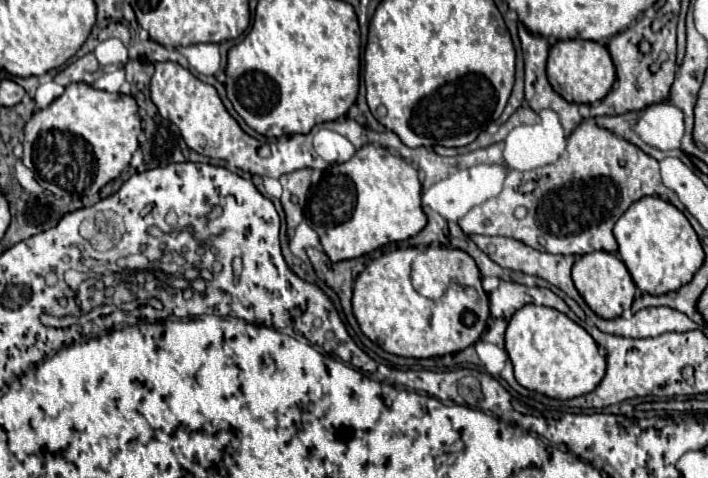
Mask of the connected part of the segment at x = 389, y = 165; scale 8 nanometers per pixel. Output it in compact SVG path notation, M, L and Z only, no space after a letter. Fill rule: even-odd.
M367 144L359 148L349 162L329 166L323 172L321 180L309 190L305 214L311 220L311 228L319 234L323 250L331 258L331 262L359 258L389 242L407 240L425 228L427 216L421 208L421 190L423 188L419 182L419 174L411 164L407 164L401 156L393 156L381 146Z

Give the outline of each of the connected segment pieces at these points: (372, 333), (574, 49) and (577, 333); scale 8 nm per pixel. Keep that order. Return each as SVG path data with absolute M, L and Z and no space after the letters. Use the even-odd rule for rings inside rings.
M445 246L407 248L379 256L357 276L353 314L361 332L385 352L435 358L461 352L481 338L489 320L489 296L467 252Z
M563 40L549 50L547 76L553 90L567 102L593 104L607 96L615 82L615 66L607 48L591 40Z
M527 304L513 314L505 332L505 350L513 362L515 378L523 388L557 400L569 400L593 392L607 370L607 362L587 330L559 310L547 306Z

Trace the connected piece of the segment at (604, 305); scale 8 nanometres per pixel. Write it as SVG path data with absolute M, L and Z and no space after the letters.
M591 252L581 256L573 264L573 282L587 306L601 318L617 318L623 314L623 310L631 308L633 304L633 294L635 294L635 284L633 278L623 264L623 260L617 254L611 252Z

